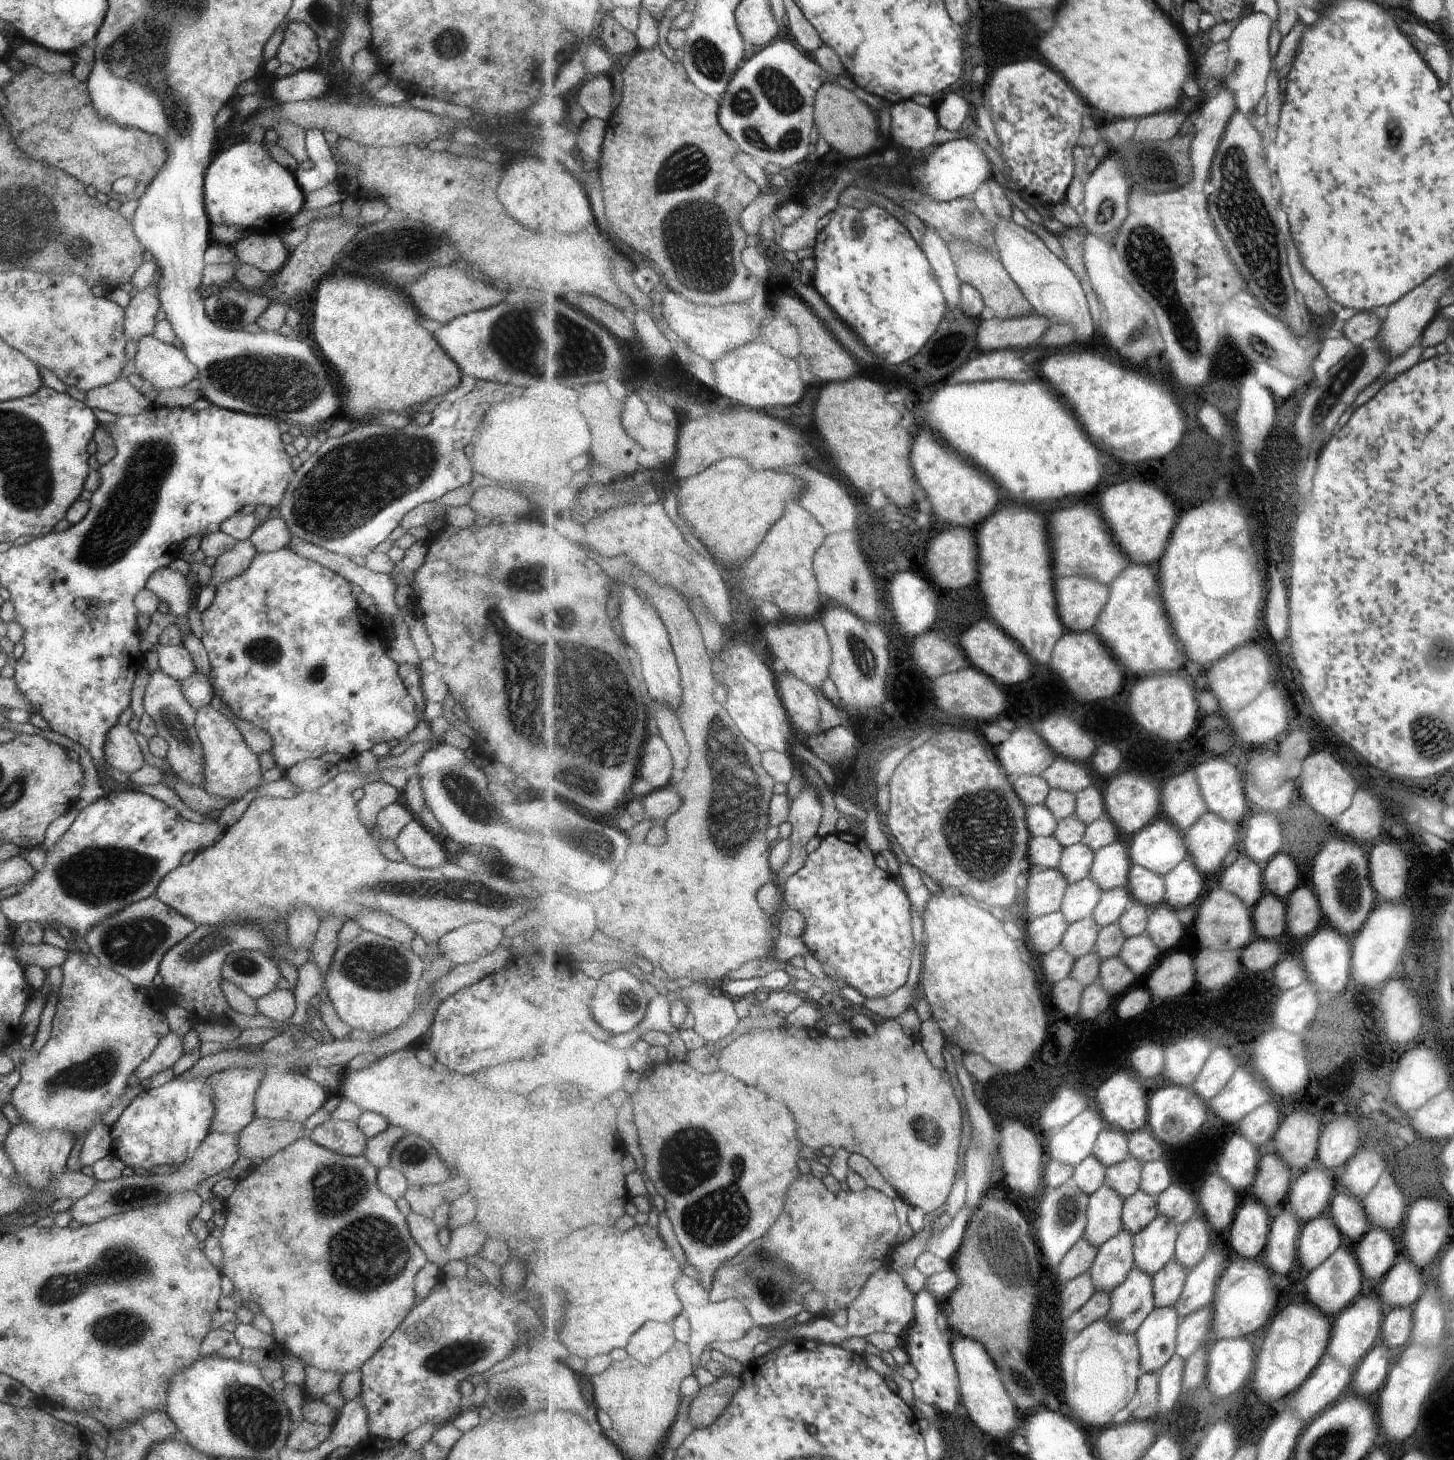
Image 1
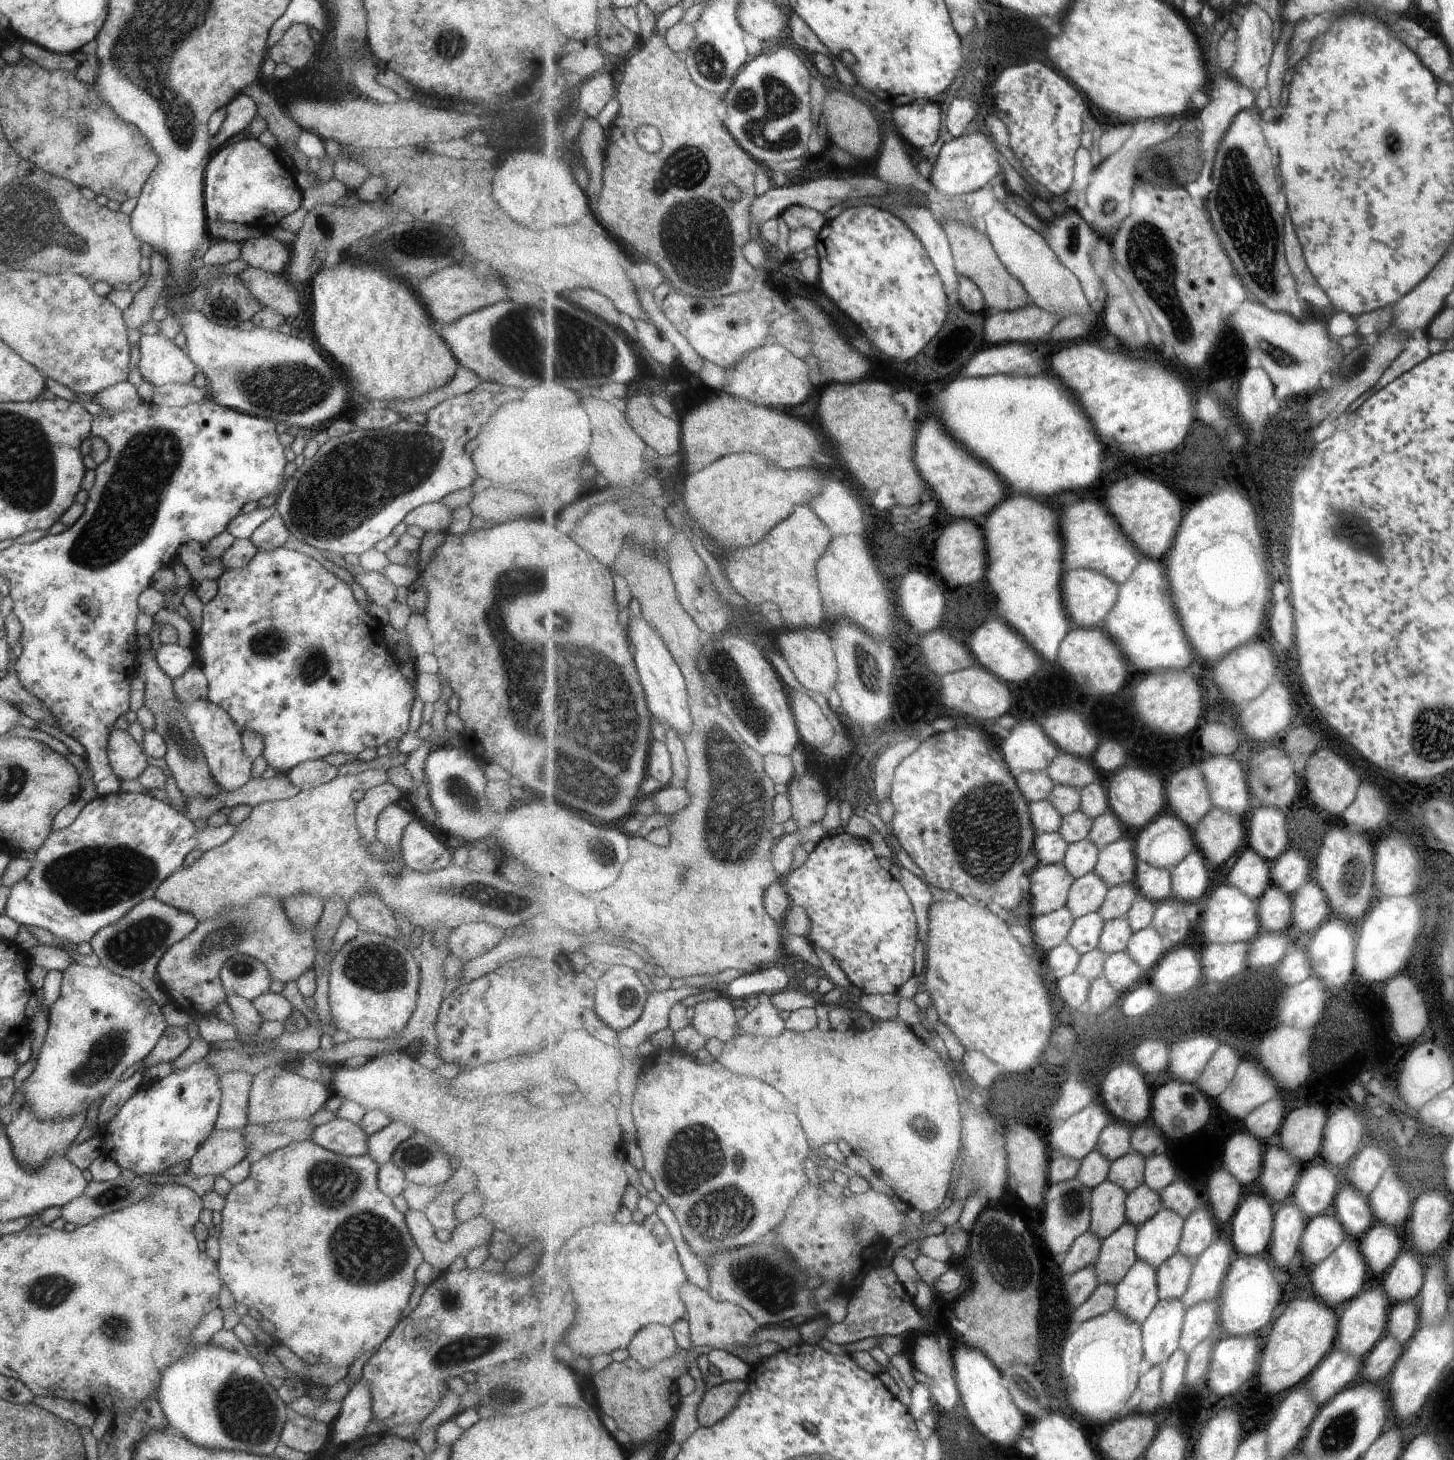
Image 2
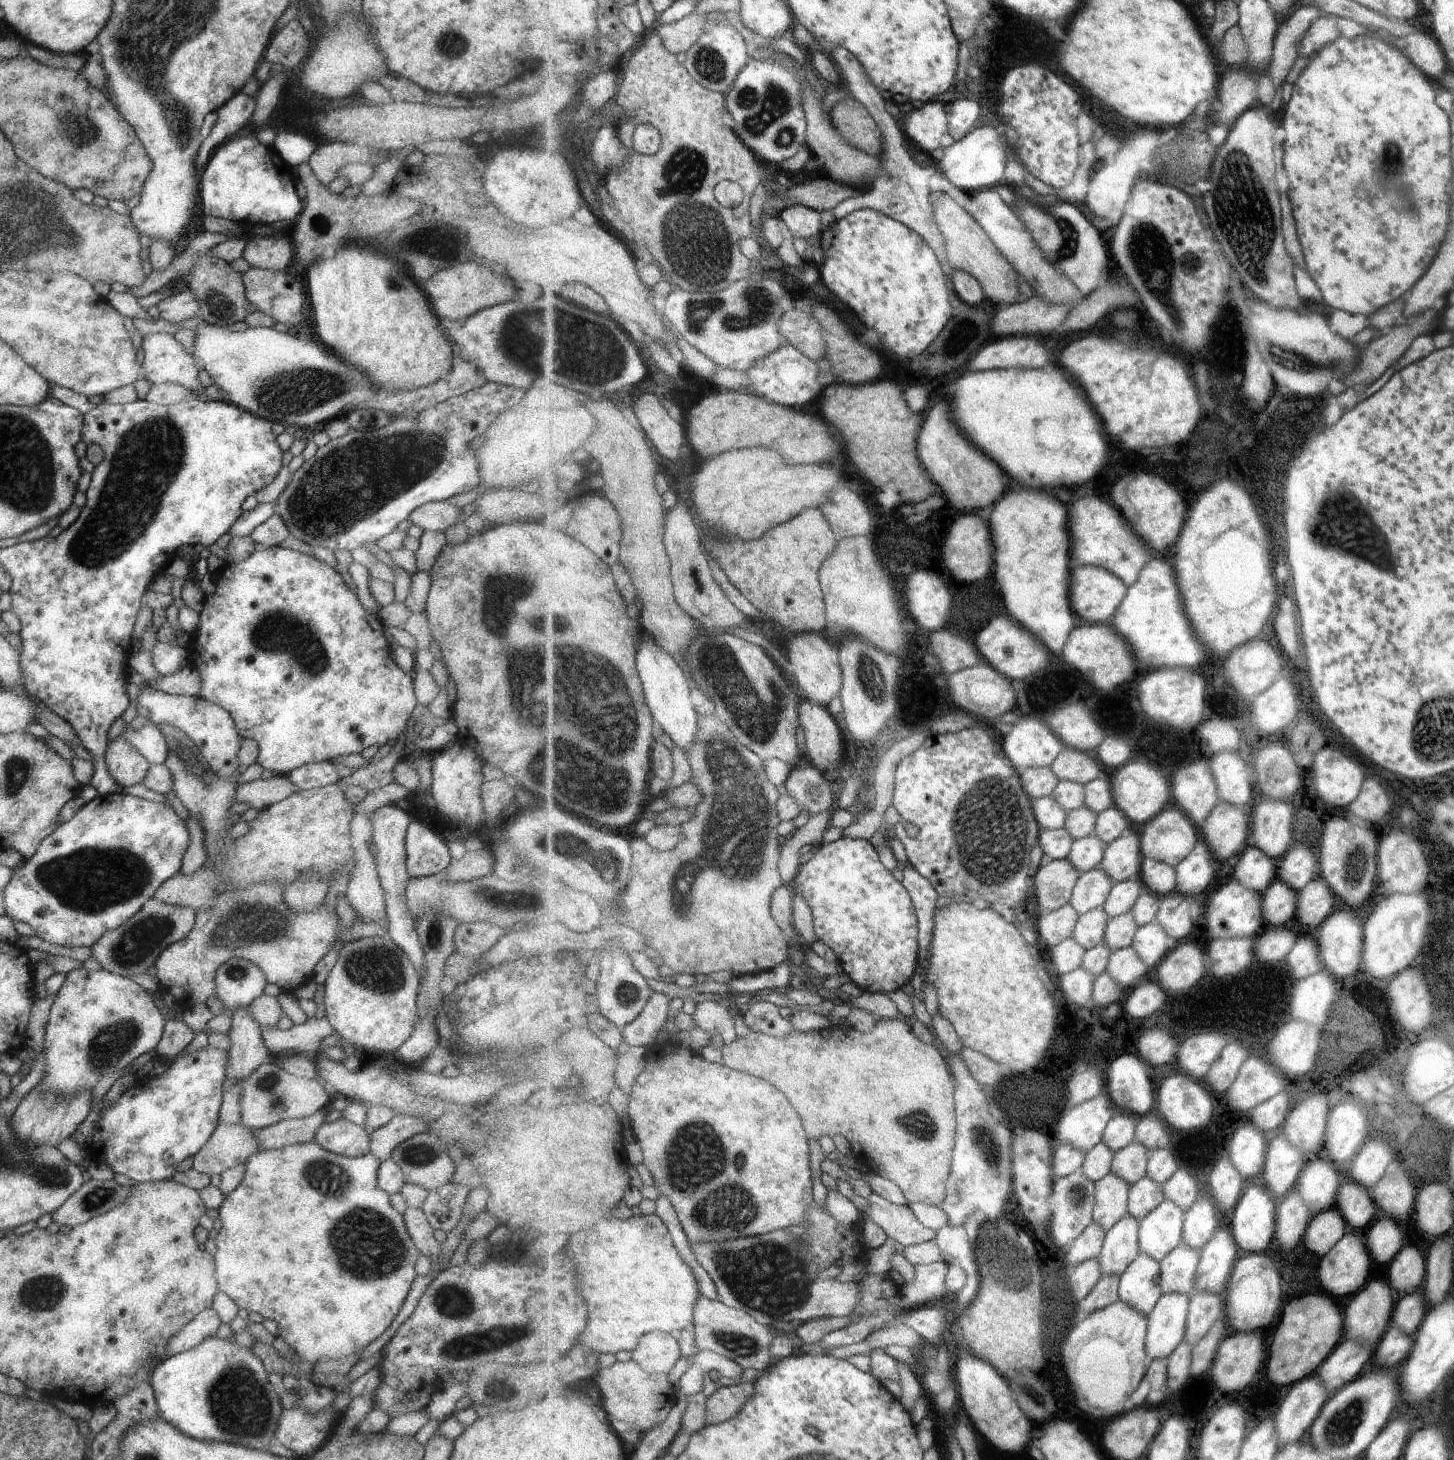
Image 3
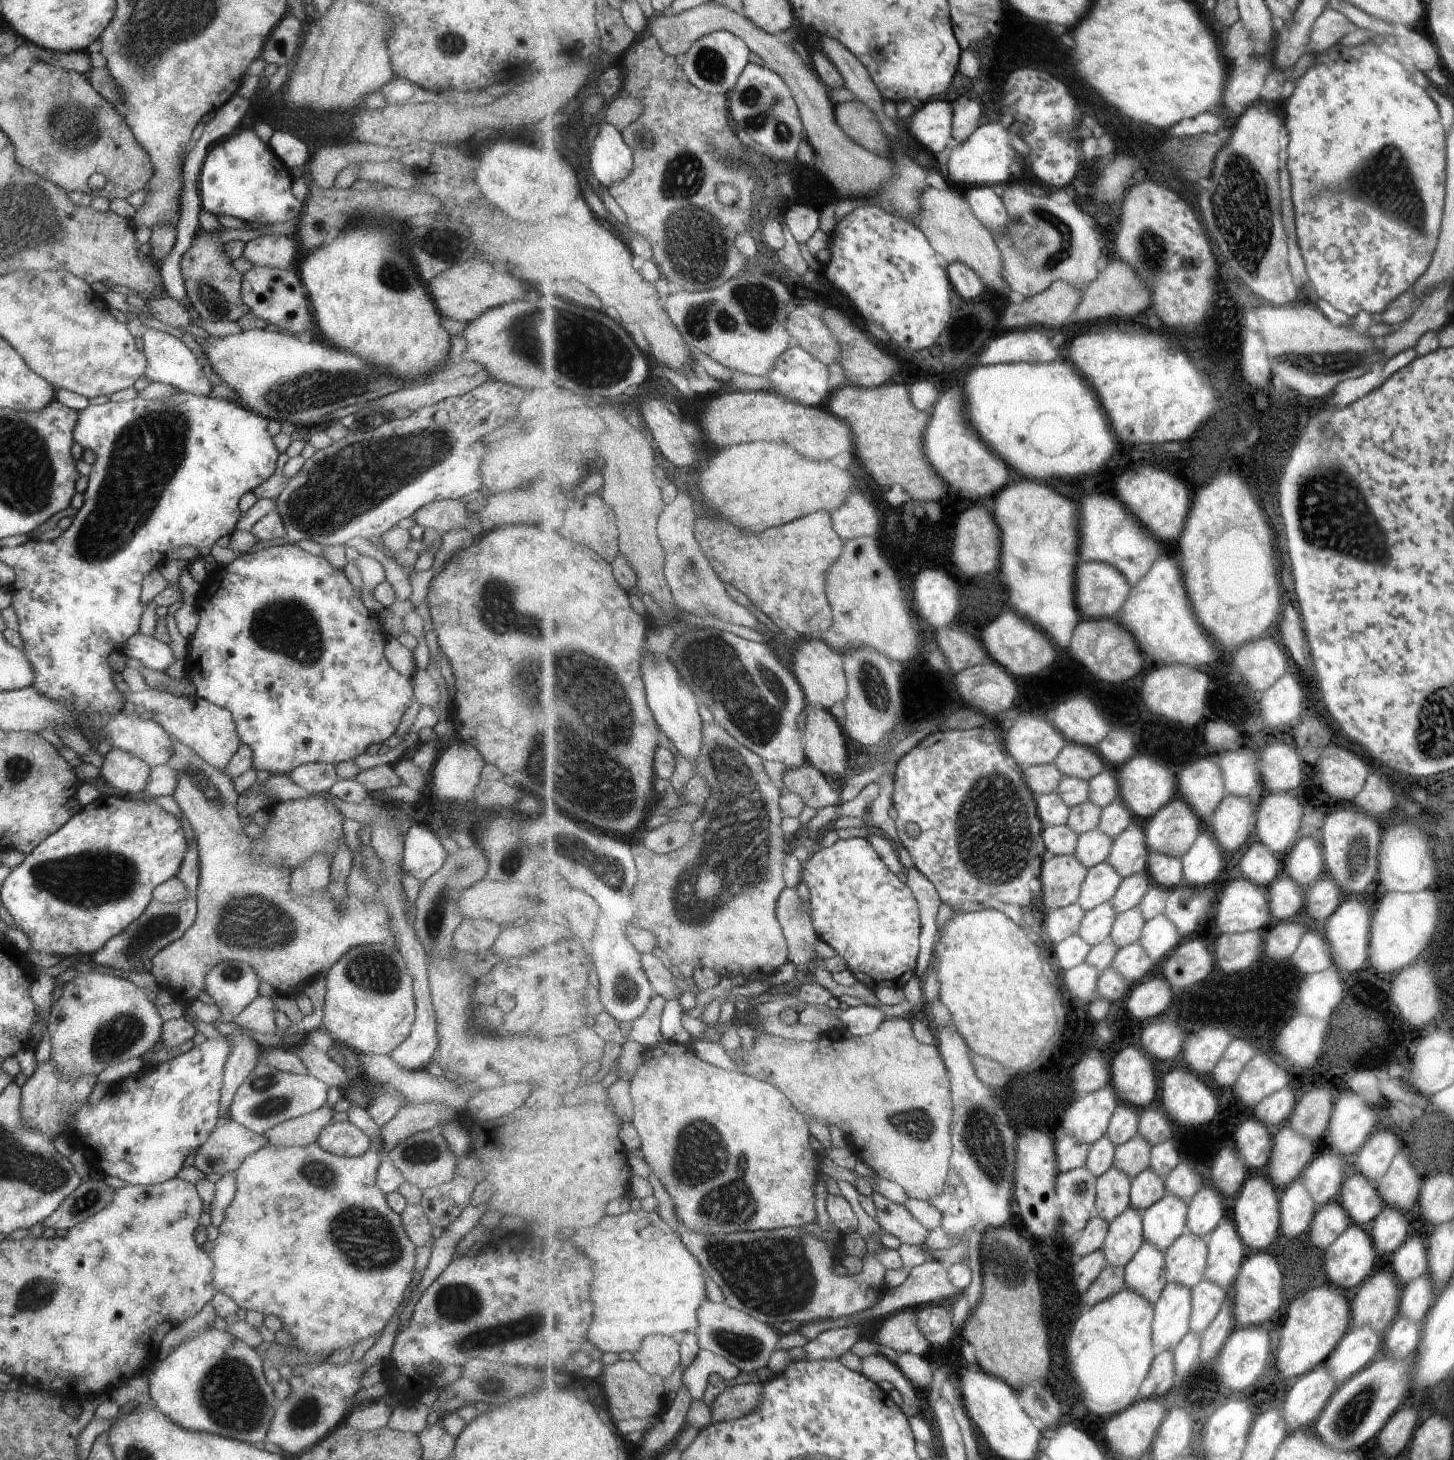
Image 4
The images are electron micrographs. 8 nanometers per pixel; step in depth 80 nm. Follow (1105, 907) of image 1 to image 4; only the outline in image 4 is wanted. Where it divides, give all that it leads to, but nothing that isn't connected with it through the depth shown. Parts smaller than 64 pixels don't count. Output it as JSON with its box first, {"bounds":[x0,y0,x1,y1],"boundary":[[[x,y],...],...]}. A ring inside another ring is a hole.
{"bounds":[1110,870,1153,914],"boundary":[[[1147,870],[1129,876],[1123,880],[1110,904],[1117,910],[1118,914],[1140,907],[1143,898],[1147,896],[1153,885],[1150,872]]]}

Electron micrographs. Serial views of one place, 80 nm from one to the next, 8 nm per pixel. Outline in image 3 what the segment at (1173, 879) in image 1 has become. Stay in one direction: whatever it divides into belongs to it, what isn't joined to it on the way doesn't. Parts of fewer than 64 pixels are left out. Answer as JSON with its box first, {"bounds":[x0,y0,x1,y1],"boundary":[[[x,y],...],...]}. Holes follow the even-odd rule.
{"bounds":[1176,840,1215,894],"boundary":[[[1200,840],[1194,851],[1176,868],[1178,872],[1177,892],[1183,894],[1201,894],[1207,890],[1215,876],[1213,852],[1205,840]]]}

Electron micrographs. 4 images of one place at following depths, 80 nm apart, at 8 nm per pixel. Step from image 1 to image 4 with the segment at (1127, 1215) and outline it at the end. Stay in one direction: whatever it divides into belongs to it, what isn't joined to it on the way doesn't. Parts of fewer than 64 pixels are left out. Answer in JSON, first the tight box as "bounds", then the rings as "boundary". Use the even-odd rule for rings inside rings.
{"bounds":[1131,1168,1170,1212],"boundary":[[[1147,1168],[1137,1178],[1133,1178],[1131,1207],[1143,1212],[1151,1208],[1153,1204],[1157,1204],[1165,1196],[1168,1196],[1170,1193],[1167,1190],[1165,1181],[1153,1168]]]}

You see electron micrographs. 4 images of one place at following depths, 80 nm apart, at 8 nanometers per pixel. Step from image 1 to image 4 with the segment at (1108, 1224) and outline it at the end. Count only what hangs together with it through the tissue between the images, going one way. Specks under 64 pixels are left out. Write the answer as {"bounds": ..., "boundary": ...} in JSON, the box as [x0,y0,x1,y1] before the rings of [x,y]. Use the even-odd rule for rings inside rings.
{"bounds":[1096,1168,1132,1223],"boundary":[[[1119,1168],[1107,1170],[1098,1178],[1096,1208],[1098,1216],[1111,1223],[1131,1207],[1132,1179]]]}

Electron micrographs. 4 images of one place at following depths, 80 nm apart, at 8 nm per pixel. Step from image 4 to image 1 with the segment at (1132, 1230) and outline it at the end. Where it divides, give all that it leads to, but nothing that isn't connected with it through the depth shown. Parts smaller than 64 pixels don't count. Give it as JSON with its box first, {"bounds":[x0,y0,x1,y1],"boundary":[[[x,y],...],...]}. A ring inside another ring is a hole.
{"bounds":[1090,1229,1134,1294],"boundary":[[[1123,1229],[1118,1236],[1107,1240],[1107,1243],[1099,1248],[1090,1271],[1096,1291],[1111,1294],[1122,1286],[1134,1271],[1134,1238],[1133,1232]]]}

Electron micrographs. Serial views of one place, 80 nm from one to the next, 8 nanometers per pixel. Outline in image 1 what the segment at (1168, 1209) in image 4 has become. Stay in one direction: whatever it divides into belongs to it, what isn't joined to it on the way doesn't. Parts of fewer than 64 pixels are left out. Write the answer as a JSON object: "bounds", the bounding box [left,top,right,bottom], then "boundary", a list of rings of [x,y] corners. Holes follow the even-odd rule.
{"bounds":[1134,1215,1180,1278],"boundary":[[[1160,1215],[1134,1238],[1135,1266],[1143,1268],[1154,1278],[1176,1259],[1180,1227],[1175,1220]]]}

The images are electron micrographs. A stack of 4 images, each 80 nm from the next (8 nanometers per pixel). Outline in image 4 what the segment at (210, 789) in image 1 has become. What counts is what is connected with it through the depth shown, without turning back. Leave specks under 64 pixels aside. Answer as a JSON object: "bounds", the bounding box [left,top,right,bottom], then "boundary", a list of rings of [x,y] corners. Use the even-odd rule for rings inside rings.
{"bounds":[122,690,240,771],"boundary":[[[143,690],[143,692],[122,692],[127,702],[136,706],[143,706],[152,712],[153,718],[170,738],[179,740],[183,746],[187,746],[197,754],[206,764],[223,771],[227,760],[235,750],[239,748],[240,741],[235,731],[231,714],[216,705],[210,704],[207,700],[194,696],[193,698],[173,696],[159,690]]]}

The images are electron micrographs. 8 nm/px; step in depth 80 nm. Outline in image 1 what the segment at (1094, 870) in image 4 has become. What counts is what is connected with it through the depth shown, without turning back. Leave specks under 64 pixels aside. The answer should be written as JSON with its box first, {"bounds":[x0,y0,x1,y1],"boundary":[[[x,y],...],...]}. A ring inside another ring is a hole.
{"bounds":[1061,877,1105,924],"boundary":[[[1090,877],[1085,878],[1067,888],[1066,899],[1061,911],[1065,912],[1067,920],[1072,924],[1094,917],[1104,892],[1105,890],[1097,882],[1093,882]]]}

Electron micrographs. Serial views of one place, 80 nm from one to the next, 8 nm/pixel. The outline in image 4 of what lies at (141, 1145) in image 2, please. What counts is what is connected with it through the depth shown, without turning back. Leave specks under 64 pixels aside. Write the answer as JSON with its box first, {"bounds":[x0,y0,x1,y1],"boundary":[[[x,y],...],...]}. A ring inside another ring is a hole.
{"bounds":[63,1037,231,1186],"boundary":[[[226,1037],[205,1038],[187,1052],[157,1063],[151,1070],[141,1067],[137,1073],[109,1085],[103,1098],[93,1106],[85,1101],[79,1104],[75,1116],[71,1116],[71,1124],[67,1124],[67,1132],[63,1132],[63,1135],[70,1137],[75,1150],[83,1150],[92,1172],[118,1178],[127,1185],[151,1186],[170,1180],[182,1168],[187,1155],[206,1142],[219,1123],[219,1088],[229,1052],[231,1044]]]}

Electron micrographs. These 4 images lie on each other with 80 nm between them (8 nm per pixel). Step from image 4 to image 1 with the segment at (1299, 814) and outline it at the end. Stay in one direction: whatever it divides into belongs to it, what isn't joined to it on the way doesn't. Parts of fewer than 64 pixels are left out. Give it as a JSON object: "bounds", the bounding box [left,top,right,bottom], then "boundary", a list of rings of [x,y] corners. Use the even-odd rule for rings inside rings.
{"bounds":[1245,814,1285,865],"boundary":[[[1259,814],[1249,820],[1245,836],[1245,853],[1260,864],[1266,865],[1281,852],[1285,836],[1279,820],[1273,814]]]}

